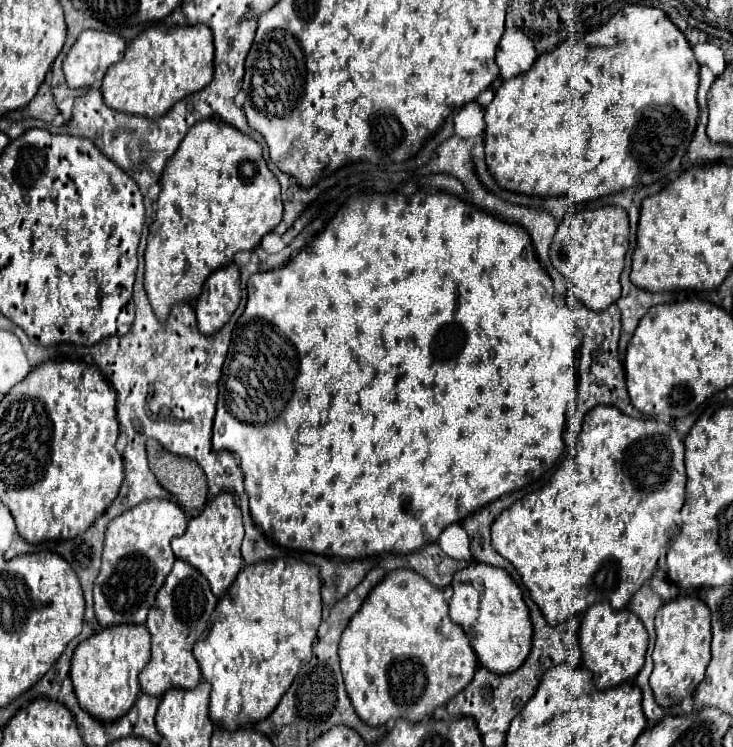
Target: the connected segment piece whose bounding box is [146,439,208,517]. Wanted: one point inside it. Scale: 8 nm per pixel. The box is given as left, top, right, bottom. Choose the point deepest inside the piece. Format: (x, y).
(184, 478)

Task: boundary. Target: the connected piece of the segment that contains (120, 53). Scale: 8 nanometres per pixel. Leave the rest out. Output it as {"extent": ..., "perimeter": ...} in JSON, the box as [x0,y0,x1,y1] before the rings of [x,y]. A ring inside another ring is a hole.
{"extent":[64,31,126,89],"perimeter":[[[84,31],[64,59],[66,83],[72,89],[98,85],[110,65],[124,57],[126,41],[116,33]]]}

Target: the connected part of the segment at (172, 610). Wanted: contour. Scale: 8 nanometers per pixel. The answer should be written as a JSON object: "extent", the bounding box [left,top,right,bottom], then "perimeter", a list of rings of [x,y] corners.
{"extent":[140,559,218,697],"perimeter":[[[176,559],[166,583],[160,587],[154,607],[148,613],[146,629],[152,639],[152,657],[148,665],[140,671],[142,691],[148,695],[162,697],[168,689],[194,689],[200,683],[200,667],[194,661],[192,647],[198,637],[208,629],[210,615],[216,607],[218,599],[210,591],[210,585],[198,569],[188,565],[182,559]]]}

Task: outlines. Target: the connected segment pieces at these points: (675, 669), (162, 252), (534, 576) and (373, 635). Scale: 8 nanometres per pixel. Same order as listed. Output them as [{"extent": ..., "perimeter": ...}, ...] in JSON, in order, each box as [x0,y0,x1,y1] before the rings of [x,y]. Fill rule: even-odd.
[{"extent":[650,597,710,707],"perimeter":[[[676,597],[660,607],[652,659],[654,671],[650,675],[650,687],[660,707],[676,705],[696,691],[710,663],[710,609],[706,603],[694,597]]]},{"extent":[144,119,282,323],"perimeter":[[[204,119],[186,133],[180,147],[164,167],[160,187],[162,191],[156,201],[156,221],[150,227],[148,245],[144,251],[144,287],[150,297],[154,315],[160,323],[164,323],[172,305],[182,301],[196,301],[202,293],[206,277],[216,269],[230,265],[236,251],[256,249],[260,239],[274,231],[274,227],[282,221],[282,199],[280,183],[264,161],[262,145],[252,137],[236,131],[228,123],[214,119]]]},{"extent":[492,405,686,625],"perimeter":[[[600,405],[600,407],[590,409],[586,413],[582,433],[580,433],[580,437],[578,437],[578,441],[576,441],[573,448],[576,451],[576,457],[574,457],[572,463],[564,463],[562,467],[558,467],[556,473],[552,475],[552,479],[548,481],[548,485],[544,485],[542,489],[538,489],[534,493],[524,495],[520,501],[512,503],[492,523],[492,545],[494,545],[494,549],[516,567],[516,571],[520,573],[524,585],[530,591],[532,601],[544,613],[544,619],[548,621],[548,625],[564,623],[568,617],[572,617],[576,613],[584,613],[596,601],[608,601],[614,609],[626,607],[628,601],[632,599],[632,595],[644,585],[644,581],[648,581],[654,575],[654,569],[656,569],[656,563],[658,563],[658,557],[660,557],[664,545],[678,533],[678,529],[680,529],[680,509],[684,505],[684,487],[686,487],[684,441],[672,425],[660,423],[656,419],[636,419],[636,417],[620,413],[620,409],[616,409],[616,407]]]},{"extent":[340,569,478,727],"perimeter":[[[410,569],[388,573],[366,597],[340,639],[344,685],[358,717],[366,725],[378,727],[388,719],[418,723],[432,715],[436,707],[458,695],[476,673],[478,661],[466,639],[464,629],[448,615],[442,589]]]}]

